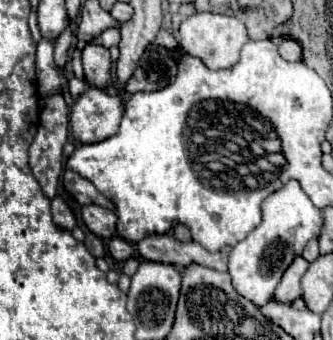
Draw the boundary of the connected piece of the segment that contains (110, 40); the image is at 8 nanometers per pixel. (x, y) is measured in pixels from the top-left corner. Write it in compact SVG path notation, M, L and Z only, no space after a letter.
M109 28L109 30L103 30L99 36L91 38L89 42L97 42L99 46L105 46L105 48L111 48L111 46L117 46L121 40L121 34L119 34L119 28Z

